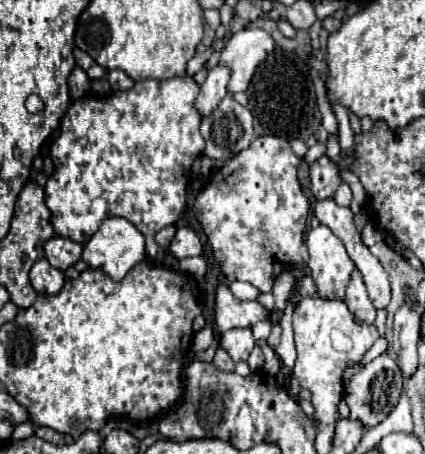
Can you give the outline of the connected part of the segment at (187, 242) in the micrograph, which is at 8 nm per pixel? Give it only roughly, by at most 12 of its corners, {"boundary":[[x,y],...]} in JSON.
{"boundary":[[178,228],[170,252],[178,260],[202,254],[192,228]]}

